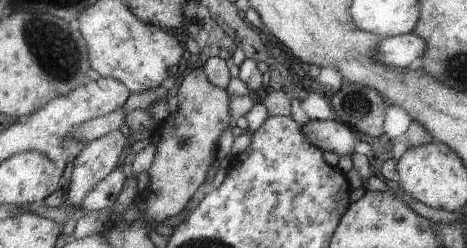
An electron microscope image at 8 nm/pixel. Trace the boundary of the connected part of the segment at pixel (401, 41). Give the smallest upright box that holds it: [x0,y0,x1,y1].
[374,32,426,68]

